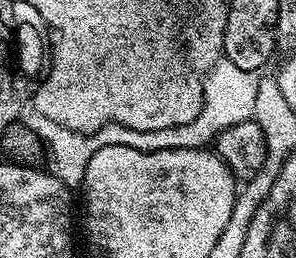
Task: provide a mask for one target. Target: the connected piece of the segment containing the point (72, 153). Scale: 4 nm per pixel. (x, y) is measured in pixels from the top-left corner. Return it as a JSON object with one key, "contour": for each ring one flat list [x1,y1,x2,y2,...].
{"contour":[[224,57,219,59,218,64,210,70,204,85,202,111,196,117,196,121,190,121,188,125,180,125,172,129,137,131,109,123,108,126,96,133,81,135,38,117,32,124,32,130,44,144,45,154,46,151,50,154,49,174,56,176,64,186,78,189,82,186,84,169,88,165,88,161,92,161,92,153,96,153,108,145,124,145,127,149,140,149,141,151,159,151,160,149,205,148,207,145,213,144,218,135,224,133,229,127,240,125,244,121,254,118,259,78,260,75,257,71,239,69,238,66,232,65,232,61,228,61]]}

